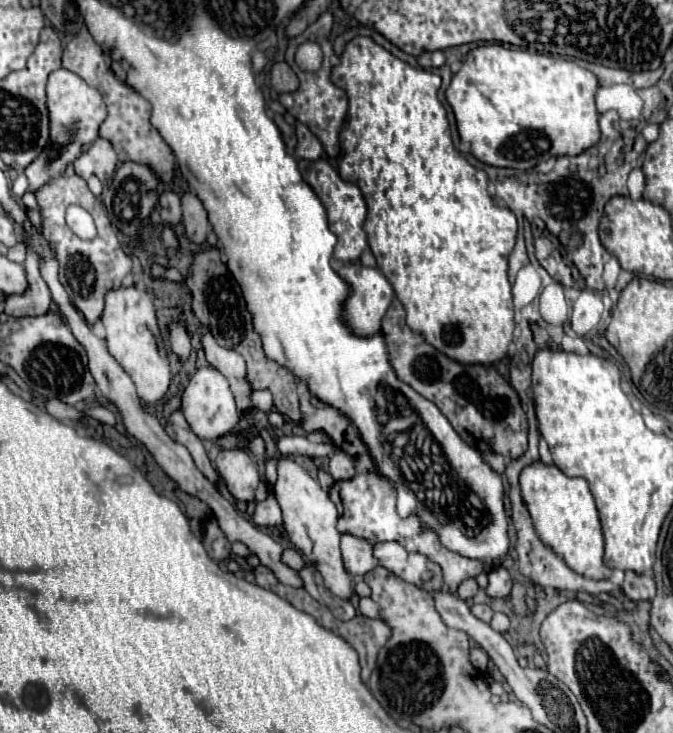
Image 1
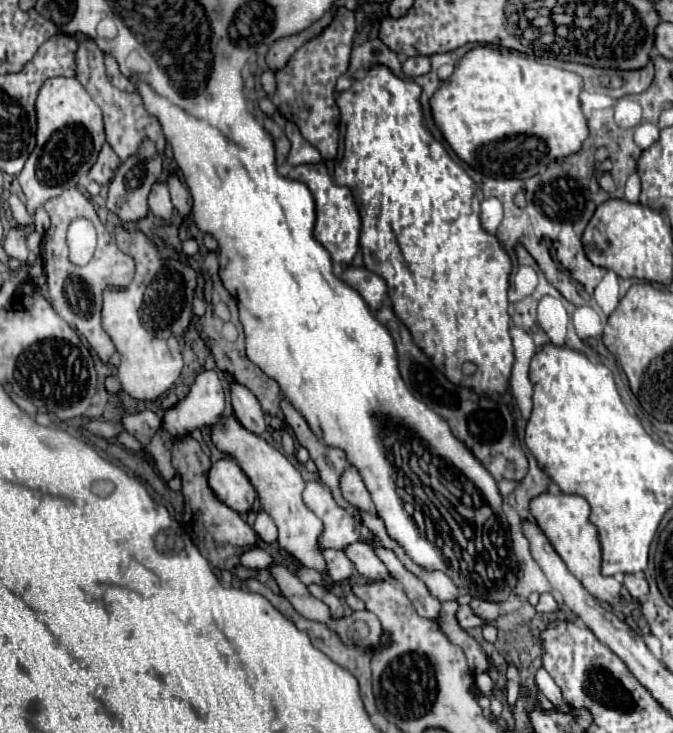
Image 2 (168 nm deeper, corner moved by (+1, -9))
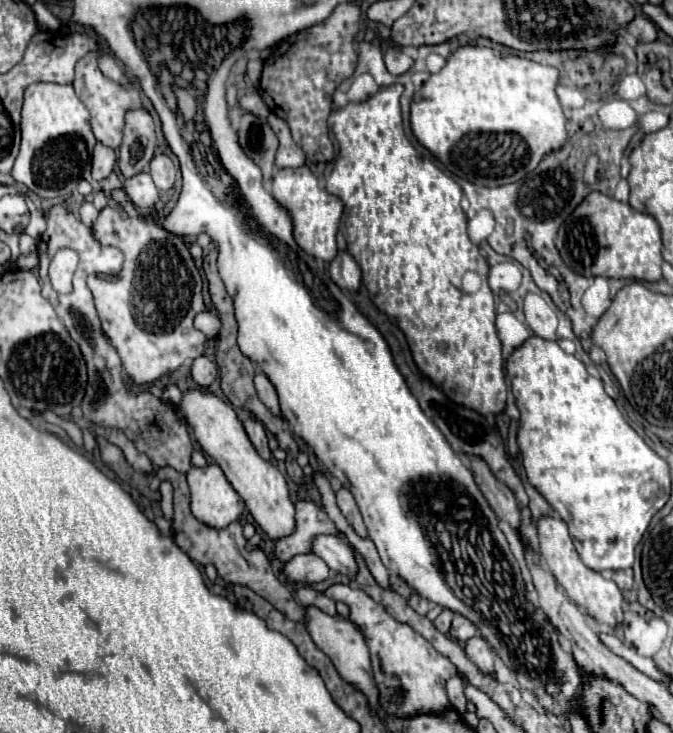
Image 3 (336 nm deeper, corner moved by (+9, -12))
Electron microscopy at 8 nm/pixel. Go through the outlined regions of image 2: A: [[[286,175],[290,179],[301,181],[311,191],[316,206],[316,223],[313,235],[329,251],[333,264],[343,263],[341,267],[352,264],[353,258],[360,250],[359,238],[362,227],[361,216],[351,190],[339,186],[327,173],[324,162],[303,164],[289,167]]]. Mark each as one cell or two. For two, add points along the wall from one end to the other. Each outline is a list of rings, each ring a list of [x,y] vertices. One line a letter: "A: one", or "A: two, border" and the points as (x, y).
A: one

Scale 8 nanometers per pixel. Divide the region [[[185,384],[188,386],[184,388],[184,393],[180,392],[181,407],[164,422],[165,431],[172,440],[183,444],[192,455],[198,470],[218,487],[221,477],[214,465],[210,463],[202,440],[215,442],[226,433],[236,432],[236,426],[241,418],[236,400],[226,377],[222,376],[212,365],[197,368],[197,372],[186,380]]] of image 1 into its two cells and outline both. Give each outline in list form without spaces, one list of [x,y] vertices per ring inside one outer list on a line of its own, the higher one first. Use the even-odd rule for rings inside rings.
[[[212,365],[197,368],[197,372],[186,380],[188,384],[181,391],[181,407],[179,411],[186,417],[186,422],[201,440],[216,441],[226,433],[236,432],[236,426],[240,422],[234,394],[226,377],[222,376]]]
[[[175,411],[171,414],[170,418],[164,422],[164,427],[166,433],[168,433],[168,436],[170,436],[172,440],[183,444],[188,452],[190,452],[198,470],[204,474],[206,479],[218,487],[221,477],[214,465],[210,463],[202,440],[198,438],[192,428],[190,428],[182,412]]]

